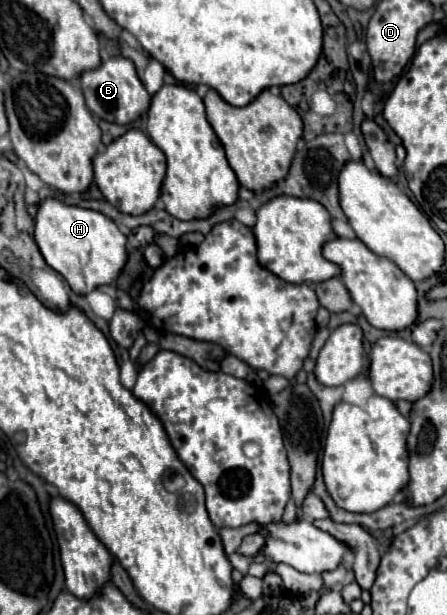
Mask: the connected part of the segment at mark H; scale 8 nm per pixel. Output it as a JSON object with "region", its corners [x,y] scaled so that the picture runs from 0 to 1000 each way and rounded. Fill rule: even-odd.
{"region":[[[132,324],[92,327],[78,353],[78,392],[110,434],[136,444],[172,480],[195,480],[226,463],[253,460],[284,428],[284,385],[221,343],[145,333]]]}

